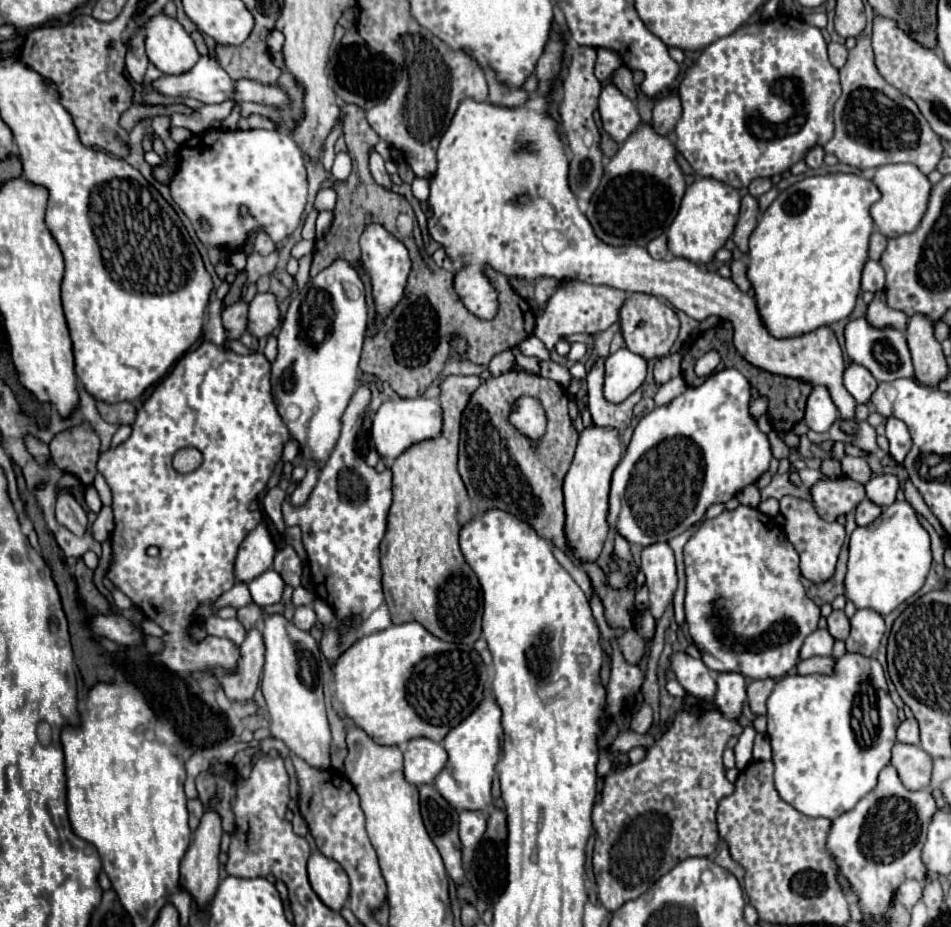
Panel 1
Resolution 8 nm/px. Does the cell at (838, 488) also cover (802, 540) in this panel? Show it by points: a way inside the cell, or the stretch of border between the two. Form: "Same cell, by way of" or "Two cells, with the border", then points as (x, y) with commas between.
Two cells, with the border (809, 499), (812, 500), (813, 505), (817, 510), (817, 513), (821, 516), (821, 519), (824, 519), (829, 523), (837, 522)

